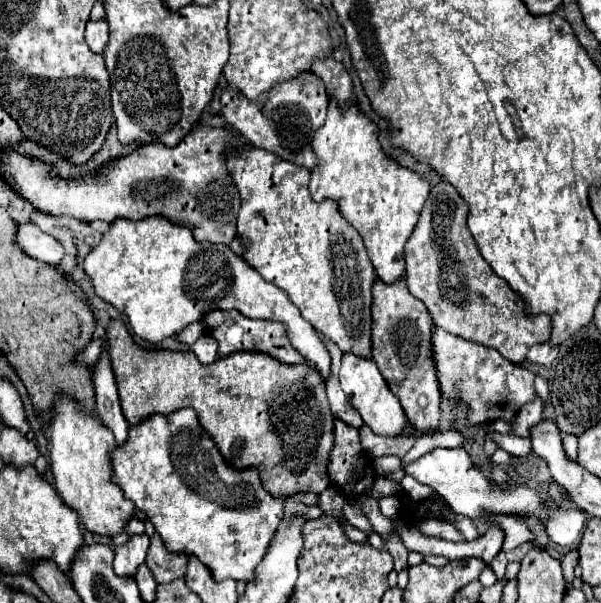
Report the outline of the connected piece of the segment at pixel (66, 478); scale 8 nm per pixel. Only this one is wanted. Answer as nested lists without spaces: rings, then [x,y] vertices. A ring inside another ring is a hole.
[[[60,399],[54,407],[54,415],[48,425],[48,435],[50,435],[50,443],[52,443],[52,449],[50,449],[52,473],[54,473],[54,481],[56,481],[56,491],[62,497],[62,501],[68,507],[74,507],[74,511],[78,513],[78,517],[82,519],[84,527],[90,533],[106,535],[106,537],[124,533],[128,521],[134,517],[136,507],[134,507],[134,503],[124,499],[122,489],[116,483],[112,483],[112,457],[110,455],[116,445],[112,431],[108,427],[104,427],[100,419],[88,417],[78,405],[74,407],[74,399]]]

